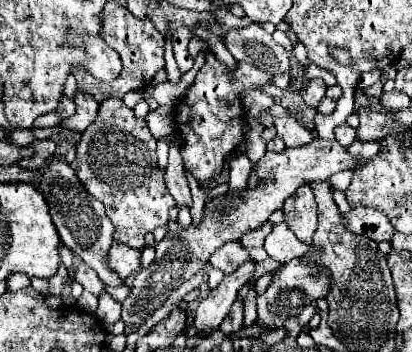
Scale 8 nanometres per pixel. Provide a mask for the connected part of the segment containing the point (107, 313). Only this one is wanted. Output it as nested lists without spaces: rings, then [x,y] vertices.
[[[102,293],[100,297],[98,297],[98,309],[96,309],[96,317],[102,321],[102,323],[106,323],[106,325],[112,325],[114,321],[118,321],[120,319],[120,309],[118,307],[114,307],[116,303],[112,301],[112,297],[108,295],[108,293]]]

